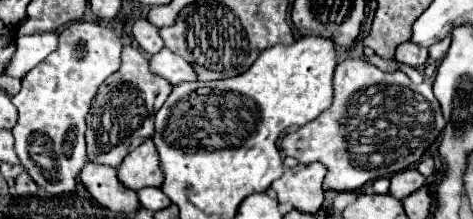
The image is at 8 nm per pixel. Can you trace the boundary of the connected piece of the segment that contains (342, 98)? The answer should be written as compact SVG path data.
M343 59L335 67L333 75L333 103L331 109L323 111L319 119L299 127L295 133L287 133L281 139L281 151L285 155L295 157L299 163L319 161L327 167L327 175L323 179L325 189L333 191L353 191L363 187L367 181L379 177L391 177L409 165L417 163L425 149L439 137L445 127L445 119L441 115L441 107L433 95L431 79L415 85L403 71L385 73L379 67L367 63L365 59Z

